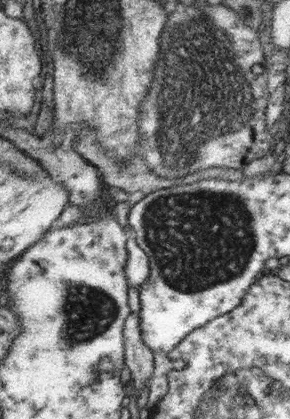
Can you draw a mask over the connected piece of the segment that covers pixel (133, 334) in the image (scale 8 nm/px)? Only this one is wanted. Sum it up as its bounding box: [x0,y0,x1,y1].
[125,313,155,393]

